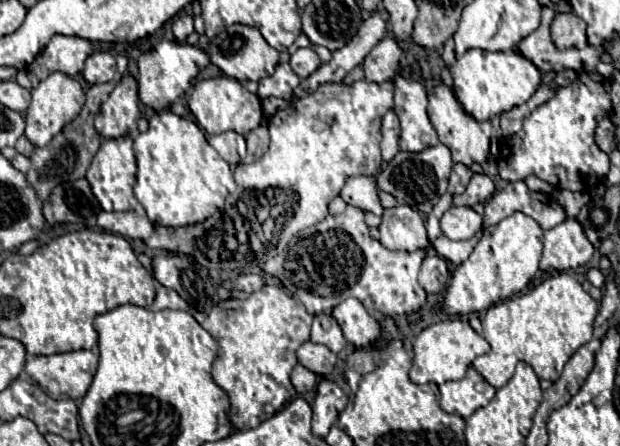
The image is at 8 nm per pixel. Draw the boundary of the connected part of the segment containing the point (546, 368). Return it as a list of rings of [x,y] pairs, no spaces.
[[[568,273],[548,277],[528,293],[492,305],[484,319],[484,339],[490,343],[490,353],[474,359],[472,367],[496,389],[508,383],[518,361],[528,363],[540,379],[556,381],[572,357],[572,353],[592,339],[592,323],[598,313],[598,303],[582,289]]]

